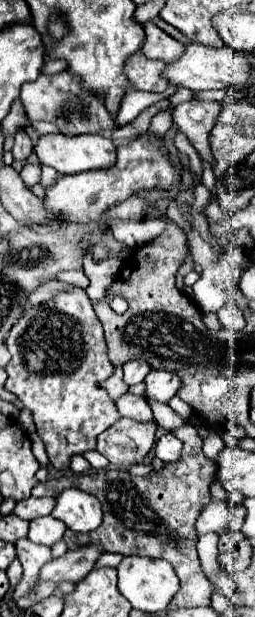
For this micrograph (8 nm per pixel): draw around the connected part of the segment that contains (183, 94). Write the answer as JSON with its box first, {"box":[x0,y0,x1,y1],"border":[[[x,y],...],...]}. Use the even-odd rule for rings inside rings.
{"box":[168,87,193,108],"border":[[[177,87],[175,94],[168,98],[168,101],[171,104],[170,108],[175,107],[182,102],[190,100],[193,100],[193,92],[184,87]]]}

